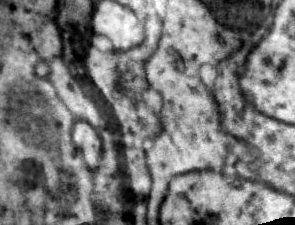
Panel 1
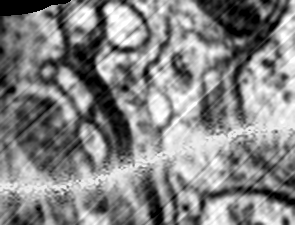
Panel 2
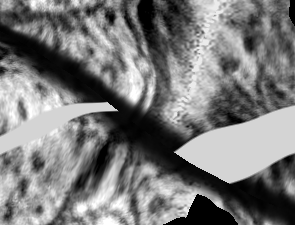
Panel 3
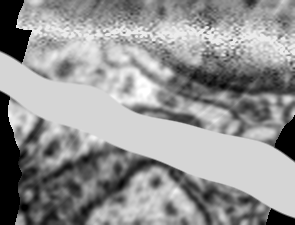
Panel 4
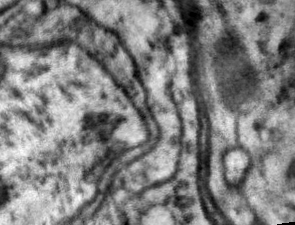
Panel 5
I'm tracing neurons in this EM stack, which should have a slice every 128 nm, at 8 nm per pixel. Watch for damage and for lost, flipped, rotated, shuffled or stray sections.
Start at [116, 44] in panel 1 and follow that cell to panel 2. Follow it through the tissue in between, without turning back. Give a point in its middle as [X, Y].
[124, 27]

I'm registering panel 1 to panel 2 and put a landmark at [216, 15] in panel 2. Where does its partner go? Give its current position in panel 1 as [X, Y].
[210, 4]

